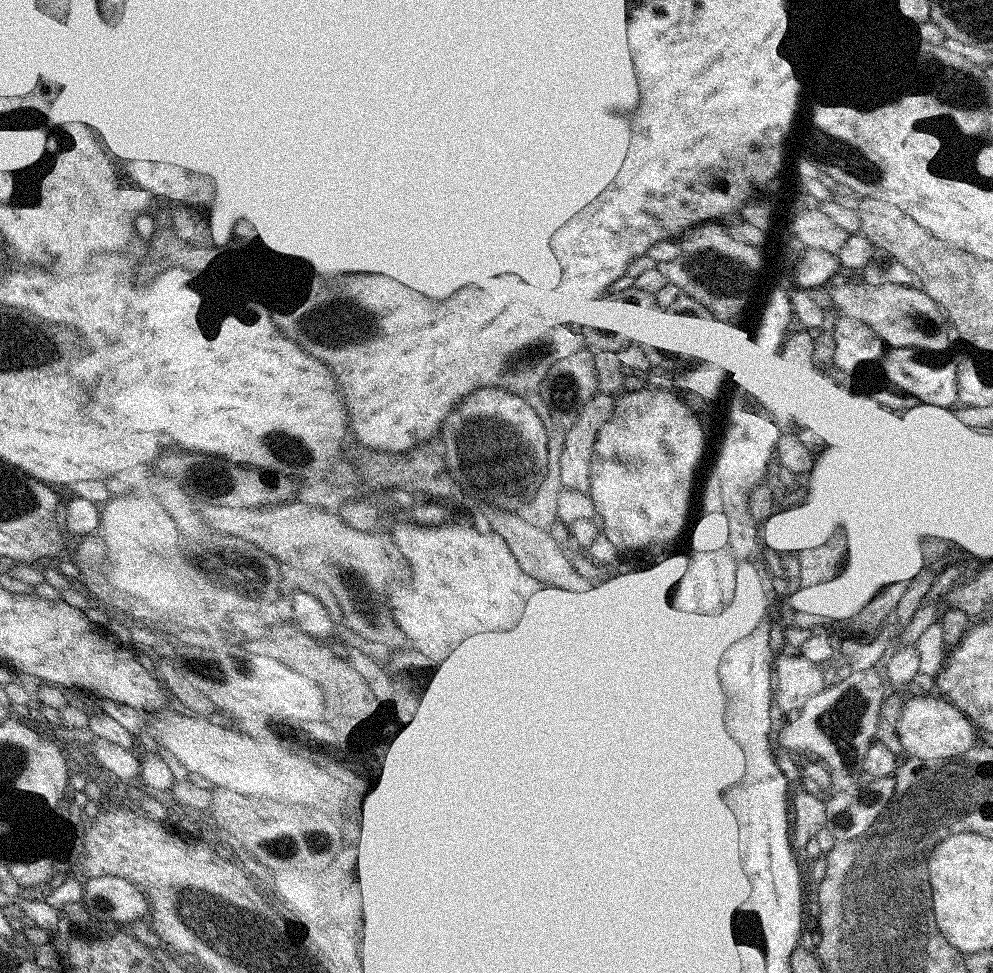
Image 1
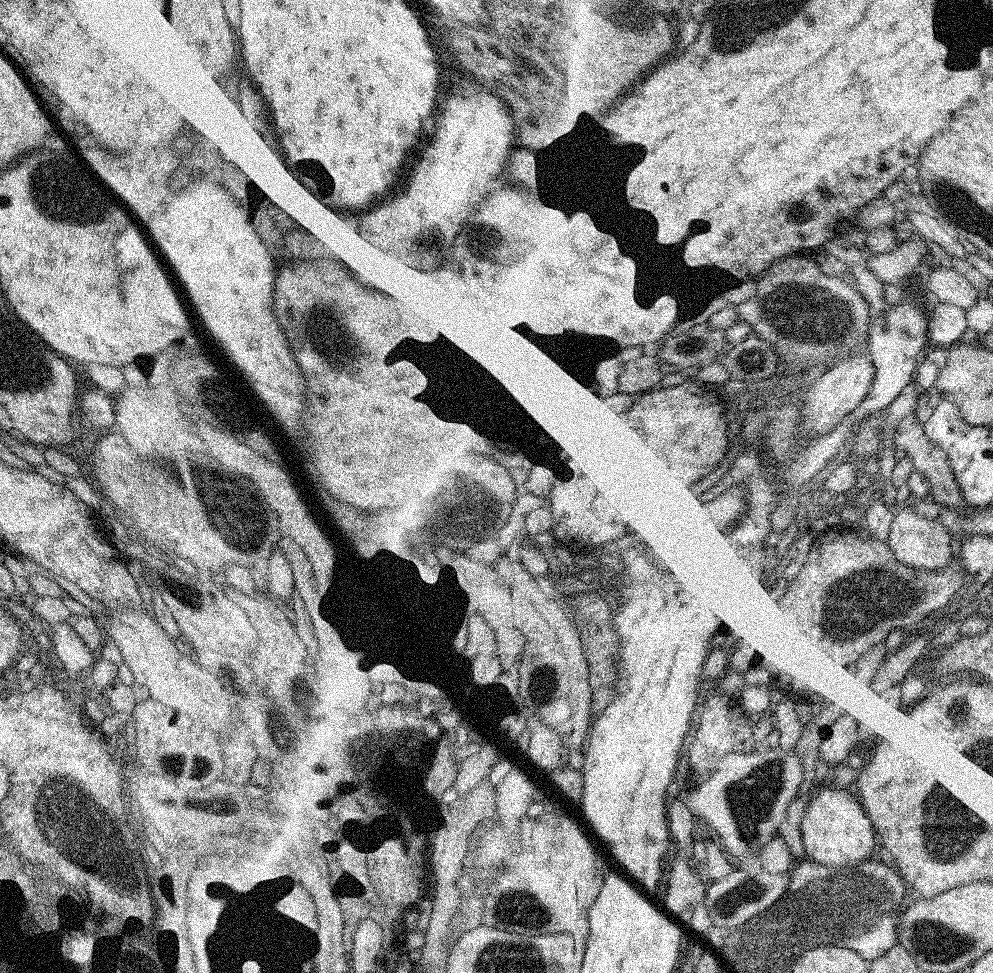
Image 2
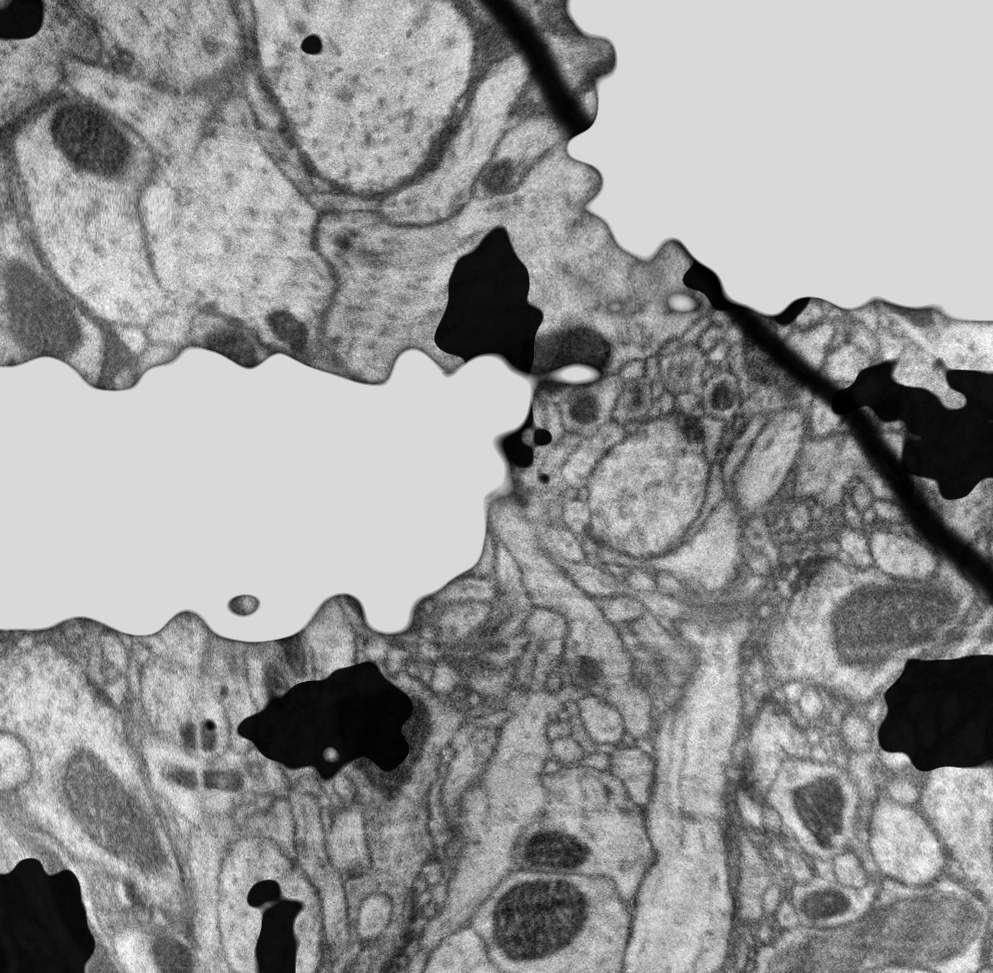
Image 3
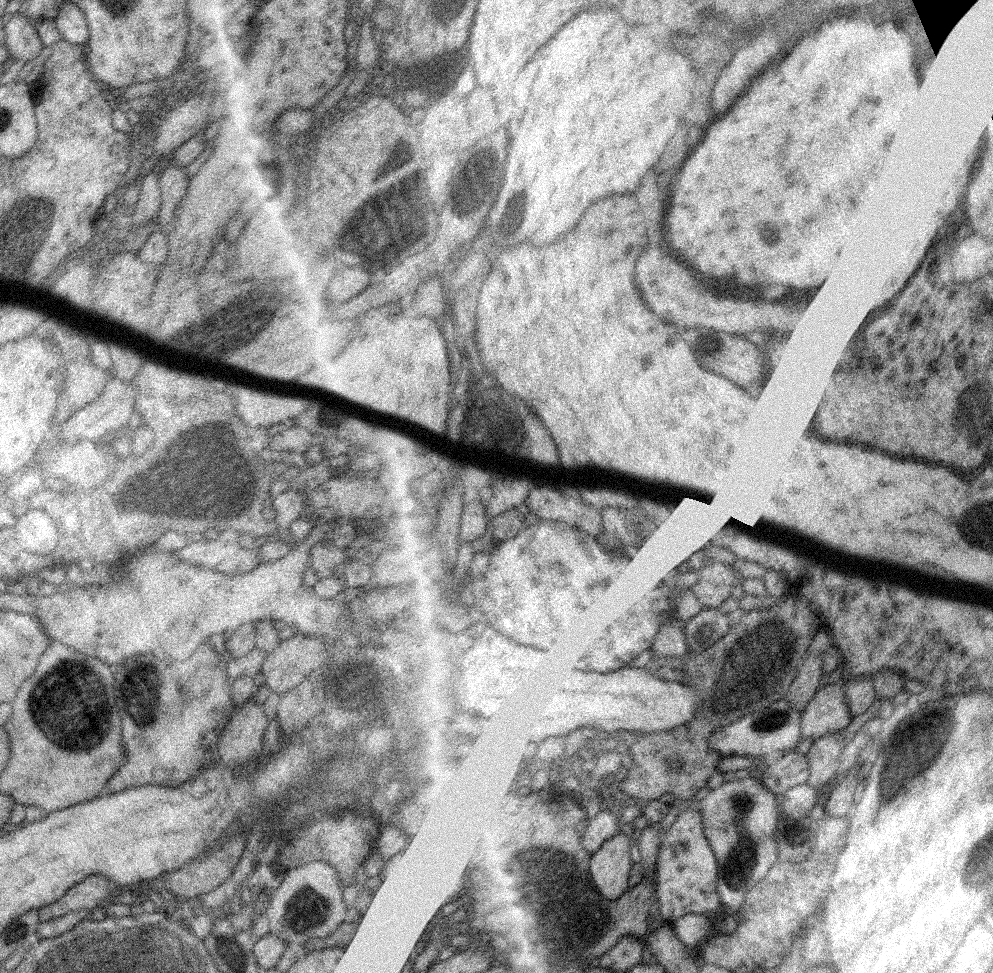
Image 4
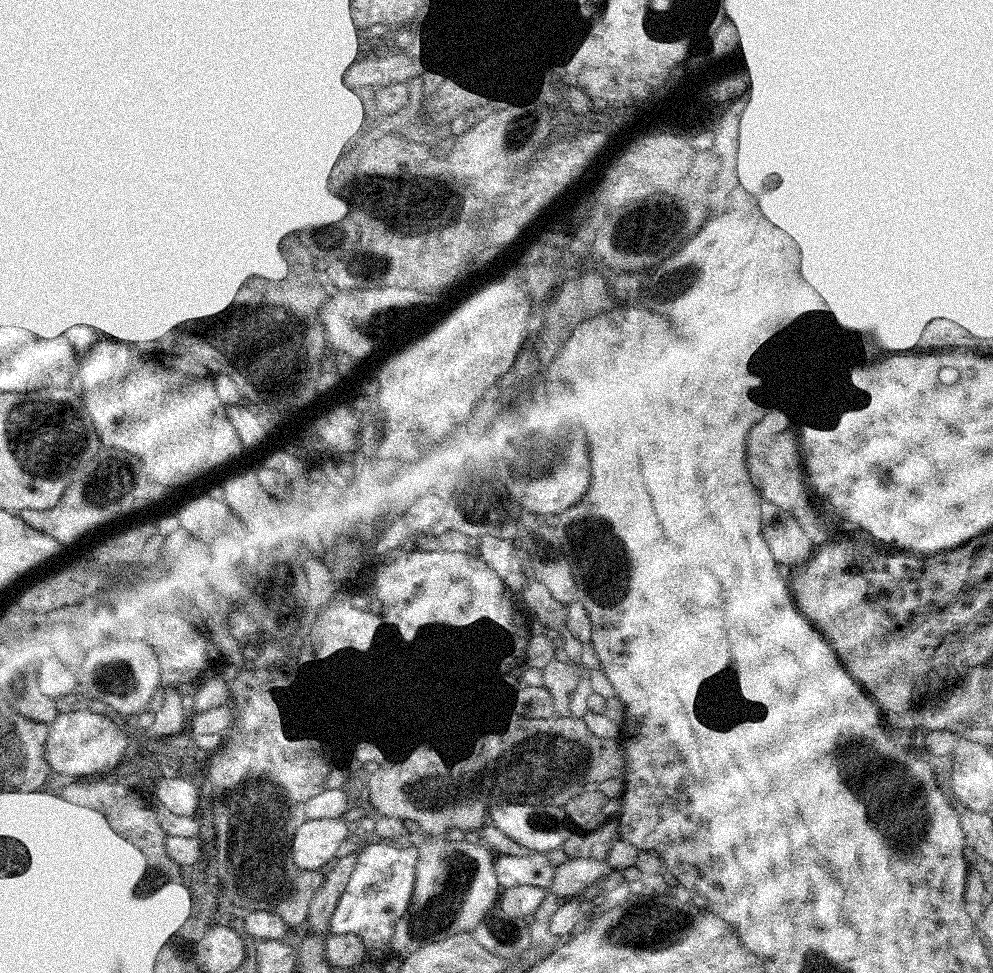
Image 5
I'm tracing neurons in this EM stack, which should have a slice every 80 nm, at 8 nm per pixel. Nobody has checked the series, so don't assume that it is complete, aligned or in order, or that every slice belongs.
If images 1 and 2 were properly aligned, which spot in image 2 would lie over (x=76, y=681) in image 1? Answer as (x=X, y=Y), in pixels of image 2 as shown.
(x=70, y=580)

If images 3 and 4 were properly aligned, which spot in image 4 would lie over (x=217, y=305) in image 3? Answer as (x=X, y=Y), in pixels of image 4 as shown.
(x=513, y=150)

